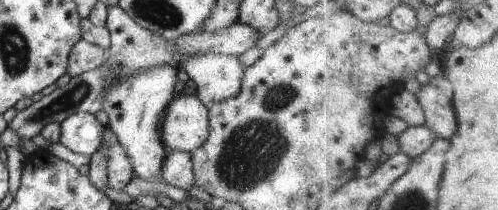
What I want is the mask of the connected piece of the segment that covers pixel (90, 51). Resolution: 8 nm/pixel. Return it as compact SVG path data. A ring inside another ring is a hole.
M80 38L71 45L65 73L70 78L80 75L97 68L106 58L107 54L102 48Z

